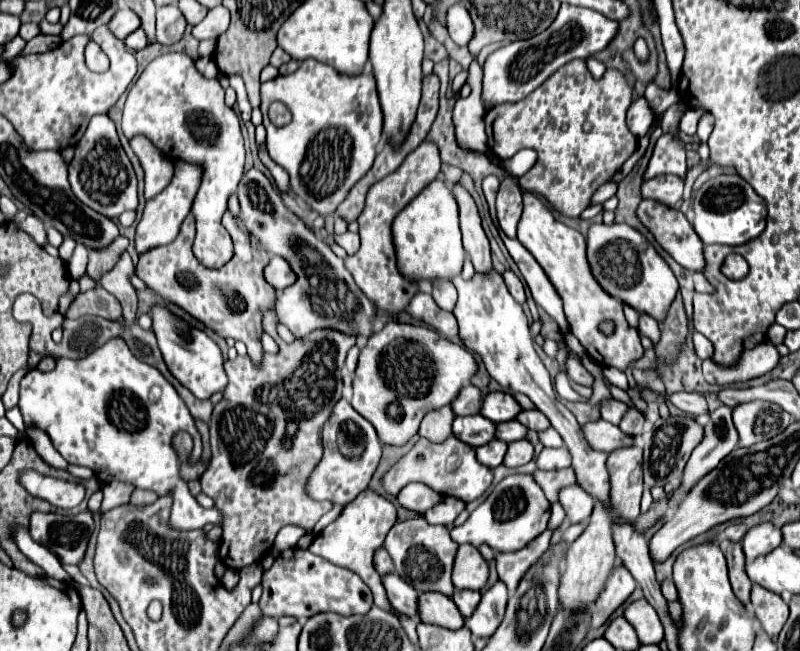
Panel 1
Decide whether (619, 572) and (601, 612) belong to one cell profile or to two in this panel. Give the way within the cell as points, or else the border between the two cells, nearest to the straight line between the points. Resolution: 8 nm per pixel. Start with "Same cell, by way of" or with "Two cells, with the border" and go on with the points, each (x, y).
Same cell, by way of (615, 580)

